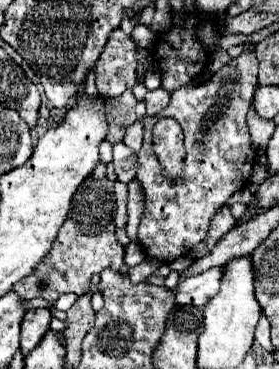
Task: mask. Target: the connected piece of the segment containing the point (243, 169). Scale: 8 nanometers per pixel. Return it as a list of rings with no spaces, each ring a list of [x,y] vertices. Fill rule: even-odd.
[[[243,53],[231,59],[215,77],[203,85],[181,85],[171,93],[169,105],[155,117],[145,117],[143,147],[139,151],[137,179],[145,193],[145,213],[139,225],[139,241],[147,257],[171,263],[191,251],[207,235],[213,215],[227,199],[245,187],[255,165],[255,149],[249,139],[247,111],[257,89],[257,57]],[[163,117],[175,117],[185,135],[185,183],[165,183],[161,167],[153,155],[149,135],[153,125]]]

